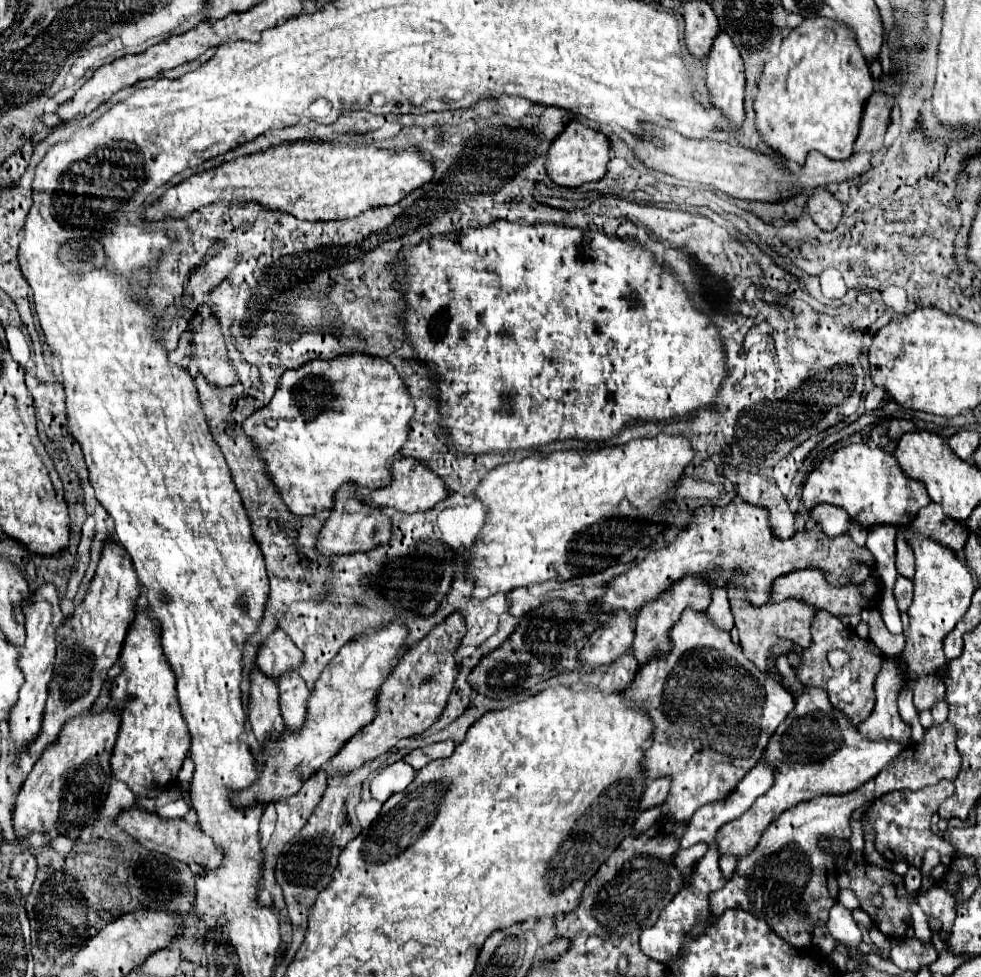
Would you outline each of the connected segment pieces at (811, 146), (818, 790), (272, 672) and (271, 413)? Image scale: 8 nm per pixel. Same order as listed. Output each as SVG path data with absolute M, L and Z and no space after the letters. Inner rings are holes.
M813 17L795 27L781 43L781 53L765 63L765 71L759 79L759 91L753 97L753 109L757 117L757 131L767 147L789 161L805 163L809 151L819 151L829 159L841 161L851 157L853 143L859 135L859 123L865 101L875 91L875 81L869 73L869 65L861 55L861 49L853 43L853 35L843 23Z
M805 685L805 693L797 697L795 709L777 727L765 749L765 757L769 757L769 763L775 767L773 789L757 797L741 817L721 825L715 837L719 855L743 857L751 853L761 833L783 811L819 795L845 795L861 787L903 749L905 747L897 741L865 741L857 727L841 711L833 709L821 687Z
M275 629L257 651L257 665L271 679L277 679L285 671L297 669L301 661L303 651L297 649L281 629Z
M351 353L331 361L315 359L301 369L283 373L269 405L247 417L243 431L265 461L267 475L287 509L293 511L293 515L317 515L333 507L333 493L341 483L353 483L357 489L381 489L389 485L389 459L393 459L407 441L407 425L413 411L413 399L389 361ZM269 417L275 421L273 429L265 425Z

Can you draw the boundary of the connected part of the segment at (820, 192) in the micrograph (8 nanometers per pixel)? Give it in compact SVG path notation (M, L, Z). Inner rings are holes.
M819 187L809 199L809 213L823 231L833 231L841 221L843 207L825 187Z

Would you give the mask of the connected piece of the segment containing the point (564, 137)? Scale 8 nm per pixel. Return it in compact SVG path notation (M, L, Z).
M569 121L565 129L553 139L547 155L545 155L545 171L551 181L559 187L579 187L589 181L599 181L607 173L609 163L609 139L579 121Z

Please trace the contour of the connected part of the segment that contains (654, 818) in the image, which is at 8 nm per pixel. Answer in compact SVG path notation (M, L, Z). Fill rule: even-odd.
M653 807L653 809L647 809L647 811L639 813L635 823L633 823L633 831L641 833L641 829L649 829L649 825L657 823L659 817L661 817L661 809L659 807Z

